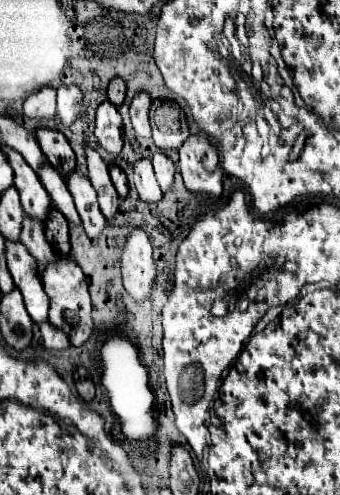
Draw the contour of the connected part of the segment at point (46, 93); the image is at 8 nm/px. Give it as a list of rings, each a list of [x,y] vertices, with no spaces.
[[[46,86],[40,92],[28,96],[24,102],[24,116],[36,124],[52,120],[56,116],[56,90]]]

